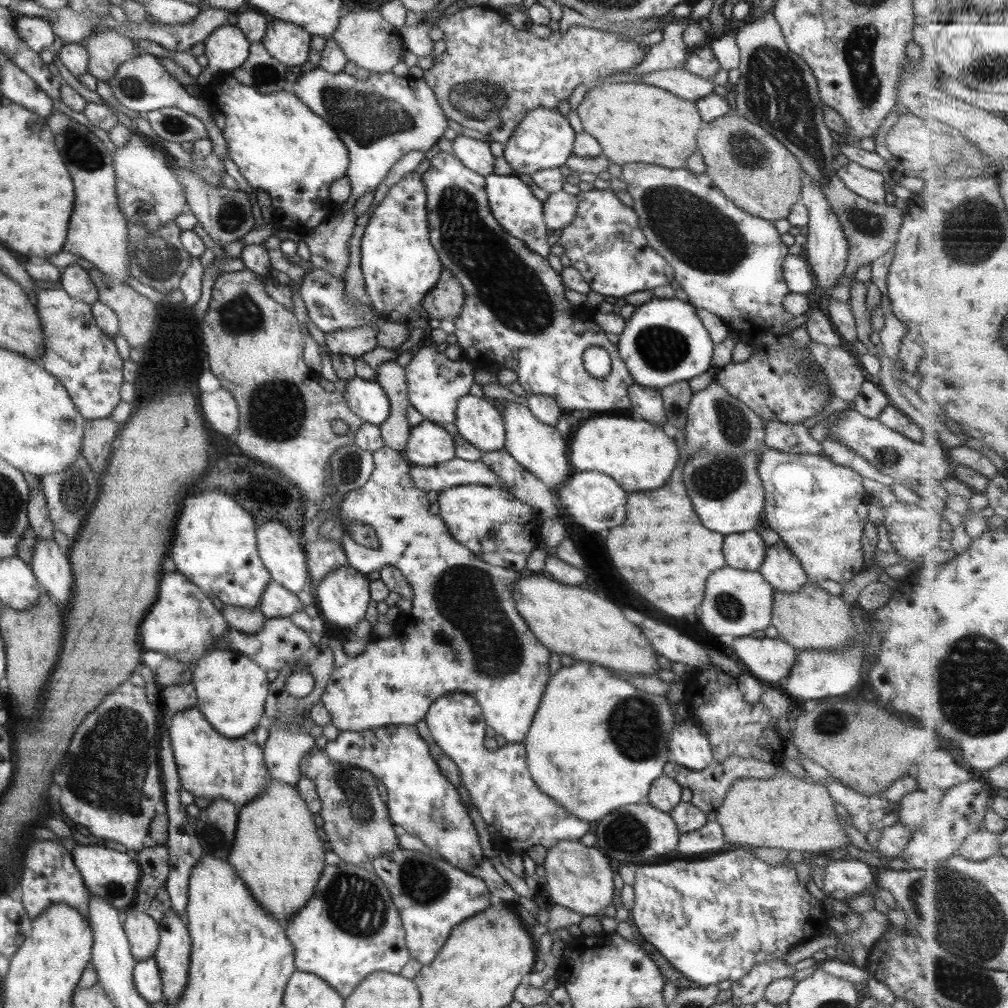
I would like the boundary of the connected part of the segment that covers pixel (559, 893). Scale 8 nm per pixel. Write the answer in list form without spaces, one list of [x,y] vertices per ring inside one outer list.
[[[558,840],[546,849],[542,863],[544,878],[541,882],[555,905],[564,906],[581,916],[599,916],[611,904],[615,893],[613,888],[614,870],[608,858],[593,844],[585,846],[577,840]]]

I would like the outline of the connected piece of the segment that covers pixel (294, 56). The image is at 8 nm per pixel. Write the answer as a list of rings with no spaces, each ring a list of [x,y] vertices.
[[[267,16],[269,19],[260,41],[271,59],[283,67],[301,67],[307,62],[310,37],[301,27]]]

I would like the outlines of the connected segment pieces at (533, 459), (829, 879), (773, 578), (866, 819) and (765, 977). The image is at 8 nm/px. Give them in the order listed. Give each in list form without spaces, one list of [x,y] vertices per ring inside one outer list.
[[[506,401],[503,405],[502,421],[504,424],[504,449],[527,472],[533,473],[541,482],[544,482],[551,492],[573,472],[567,459],[567,446],[564,435],[555,427],[539,422],[524,403]]]
[[[829,859],[823,870],[821,891],[831,899],[862,894],[873,880],[869,865],[857,859]]]
[[[782,541],[766,548],[763,562],[756,571],[773,590],[785,594],[797,592],[808,582],[800,563]]]
[[[909,776],[895,780],[895,782],[893,782],[893,784],[883,792],[870,795],[855,792],[854,790],[843,786],[843,784],[839,784],[839,782],[831,780],[831,778],[825,782],[825,786],[827,786],[827,792],[829,792],[829,796],[831,796],[833,802],[842,806],[847,811],[847,814],[849,814],[849,823],[863,835],[865,835],[869,830],[880,830],[883,827],[895,824],[898,821],[900,799],[904,794],[918,789],[916,780],[914,778],[909,778]]]
[[[783,961],[756,964],[743,978],[730,984],[731,998],[729,1002],[733,1007],[755,1005],[764,998],[765,987],[770,982],[797,976],[794,967],[786,965]]]

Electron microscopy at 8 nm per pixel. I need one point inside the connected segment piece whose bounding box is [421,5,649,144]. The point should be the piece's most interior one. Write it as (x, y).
(489, 75)

